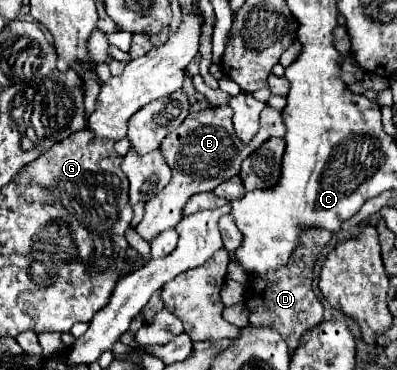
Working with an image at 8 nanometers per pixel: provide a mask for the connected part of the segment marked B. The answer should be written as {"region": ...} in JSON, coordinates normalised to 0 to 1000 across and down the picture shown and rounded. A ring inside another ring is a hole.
{"region":[[[521,289],[496,305],[476,305],[471,322],[411,376],[406,408],[436,462],[436,478],[426,500],[416,500],[416,511],[365,554],[365,586],[345,608],[345,630],[365,651],[380,651],[416,619],[436,619],[456,597],[461,559],[481,527],[537,516],[552,495],[592,478],[617,424],[627,424],[642,403],[652,403],[678,370],[718,370],[713,300],[668,289],[657,300],[657,354],[627,392],[612,392],[607,376],[592,376],[584,316],[582,289]]]}

